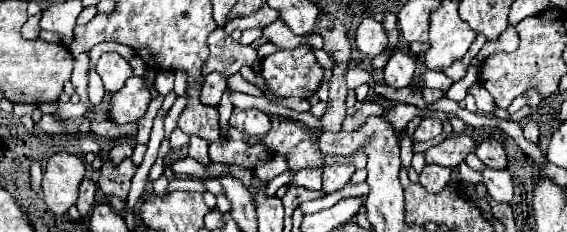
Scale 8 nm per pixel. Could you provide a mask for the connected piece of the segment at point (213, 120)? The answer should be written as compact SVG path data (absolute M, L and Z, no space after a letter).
M197 86L189 88L191 100L187 102L181 118L179 128L189 136L205 138L207 142L219 140L219 112L213 106L205 106L199 102L199 90Z

